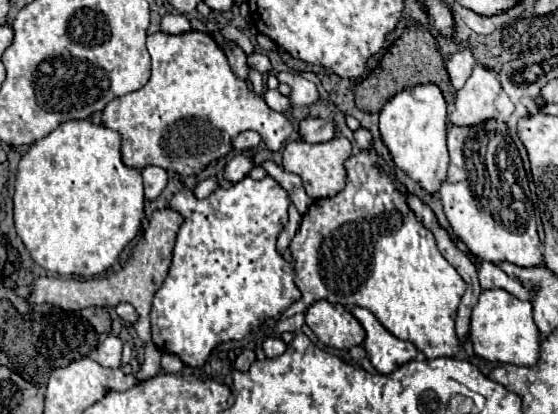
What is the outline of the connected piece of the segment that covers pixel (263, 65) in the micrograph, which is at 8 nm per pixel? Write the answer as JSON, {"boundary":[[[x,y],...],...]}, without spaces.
{"boundary":[[[249,54],[247,56],[247,64],[251,66],[251,68],[255,68],[255,70],[259,70],[261,74],[263,72],[271,72],[271,62],[269,62],[269,58],[267,58],[267,54]]]}

